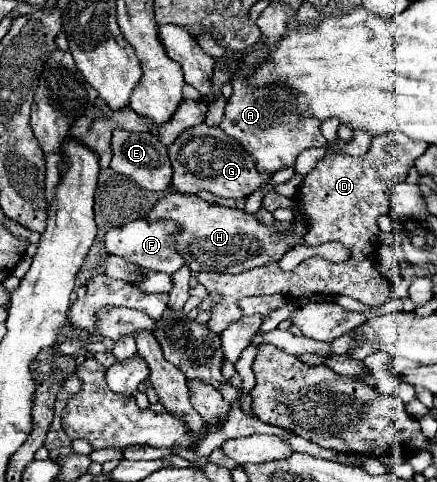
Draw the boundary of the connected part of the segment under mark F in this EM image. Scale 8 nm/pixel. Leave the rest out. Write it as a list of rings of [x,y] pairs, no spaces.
[[[136,219],[132,223],[122,225],[122,227],[112,227],[104,235],[104,249],[106,249],[106,253],[120,255],[120,257],[144,267],[144,269],[173,274],[184,265],[182,257],[172,247],[172,235],[176,231],[178,231],[176,223],[168,223],[168,221],[148,223],[146,219]]]

